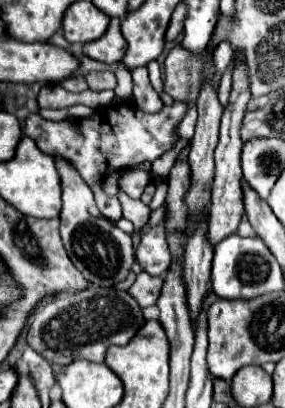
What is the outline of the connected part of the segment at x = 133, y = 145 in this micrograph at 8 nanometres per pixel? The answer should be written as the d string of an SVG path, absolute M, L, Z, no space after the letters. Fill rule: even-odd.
M174 100L172 106L162 106L160 112L148 114L134 104L112 104L98 108L92 116L80 120L66 120L66 122L52 122L44 120L40 114L30 114L26 118L24 134L36 142L36 146L60 160L72 164L82 180L94 192L96 204L104 218L110 222L118 222L122 218L122 204L118 196L108 196L104 192L104 182L110 174L128 170L142 162L154 162L164 152L172 150L174 144L180 140L178 126L180 120L186 116L190 108L188 100Z

